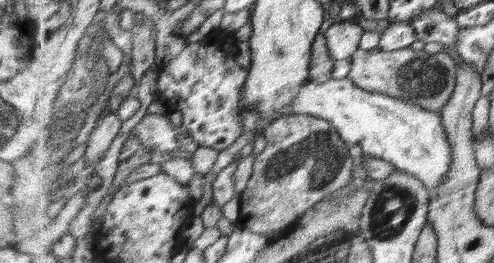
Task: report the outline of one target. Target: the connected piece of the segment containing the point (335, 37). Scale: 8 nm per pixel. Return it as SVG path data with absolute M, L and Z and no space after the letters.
M342 22L328 29L325 36L328 39L331 55L336 60L352 58L361 48L364 38L364 28L354 22Z

